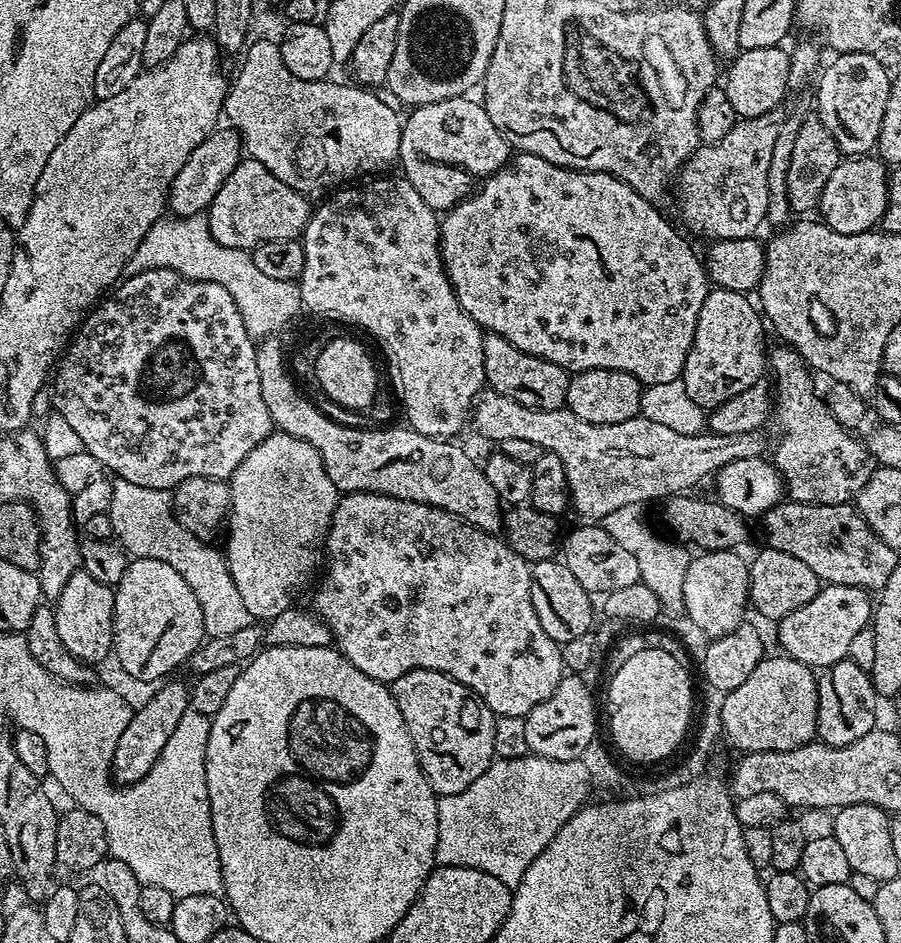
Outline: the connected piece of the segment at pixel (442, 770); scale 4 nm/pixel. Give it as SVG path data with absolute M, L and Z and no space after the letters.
M415 668L393 680L392 697L402 710L402 722L410 730L424 777L437 797L458 794L492 765L496 756L497 717L462 682L441 672Z

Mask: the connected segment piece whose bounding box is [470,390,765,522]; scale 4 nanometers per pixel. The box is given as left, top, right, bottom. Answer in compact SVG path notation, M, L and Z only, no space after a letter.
M491 390L480 393L471 413L470 424L476 427L480 436L488 440L499 442L506 438L523 438L526 442L534 442L546 452L552 452L562 458L562 466L566 470L568 495L571 507L588 522L602 522L606 514L614 514L614 510L622 510L622 506L631 504L647 505L648 500L657 502L669 496L681 495L691 491L698 482L708 474L715 475L724 465L734 462L738 458L763 457L763 431L747 432L746 434L718 435L713 432L703 432L698 435L678 434L670 426L650 422L642 414L630 418L626 422L613 424L595 424L582 422L578 414L568 411L567 407L558 410L534 410L530 406L522 406L522 402L514 402L514 398L506 398L502 394Z

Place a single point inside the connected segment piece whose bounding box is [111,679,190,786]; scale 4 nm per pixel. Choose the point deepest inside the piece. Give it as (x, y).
(142, 742)

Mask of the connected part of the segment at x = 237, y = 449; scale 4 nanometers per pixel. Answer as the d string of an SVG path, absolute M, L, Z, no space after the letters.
M165 268L146 270L121 279L115 285L111 295L101 299L85 315L80 327L76 329L70 343L65 347L55 365L54 379L51 384L56 391L56 397L52 400L56 408L53 409L78 434L78 438L82 438L84 451L96 459L101 469L109 468L104 470L111 473L113 477L134 482L134 486L171 490L182 482L186 482L186 478L228 480L234 474L234 470L238 470L246 454L250 454L250 450L254 450L254 446L262 443L274 430L270 410L266 410L266 402L262 402L262 385L258 382L256 344L246 330L242 316L238 314L238 306L234 306L234 298L230 298L230 290L226 290L224 286L218 286L216 282L191 280L174 270Z

